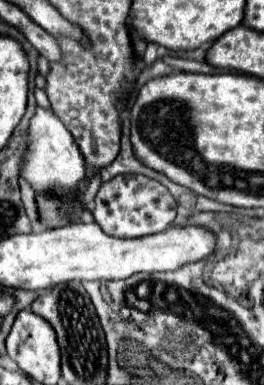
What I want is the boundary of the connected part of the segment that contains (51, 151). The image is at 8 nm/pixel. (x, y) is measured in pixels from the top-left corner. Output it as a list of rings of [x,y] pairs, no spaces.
[[[36,106],[36,114],[32,116],[28,128],[28,144],[24,160],[20,164],[20,176],[26,178],[36,192],[50,192],[52,188],[62,186],[68,188],[70,192],[76,192],[76,184],[86,176],[84,156],[80,154],[76,142],[72,140],[72,134],[64,128],[64,124],[52,110]]]

